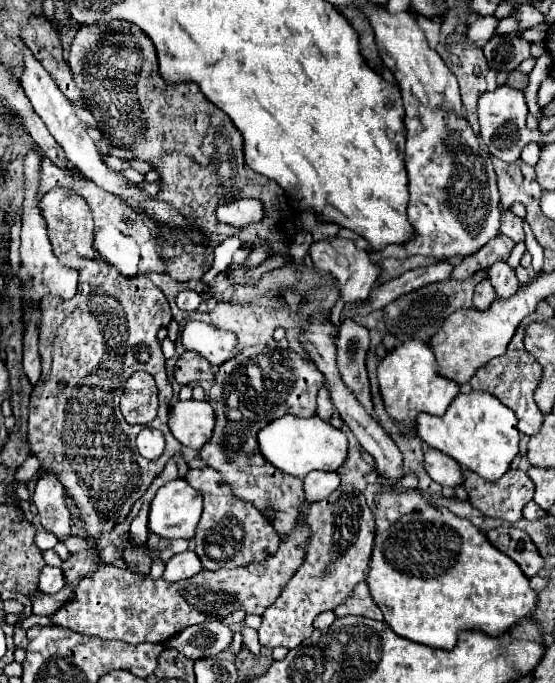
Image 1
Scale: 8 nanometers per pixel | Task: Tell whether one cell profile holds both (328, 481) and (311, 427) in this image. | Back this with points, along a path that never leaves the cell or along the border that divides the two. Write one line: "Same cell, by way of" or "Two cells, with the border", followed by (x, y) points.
Two cells, with the border (303, 479), (305, 479), (305, 476), (307, 476), (307, 474), (310, 474), (312, 471), (315, 470), (338, 471)

